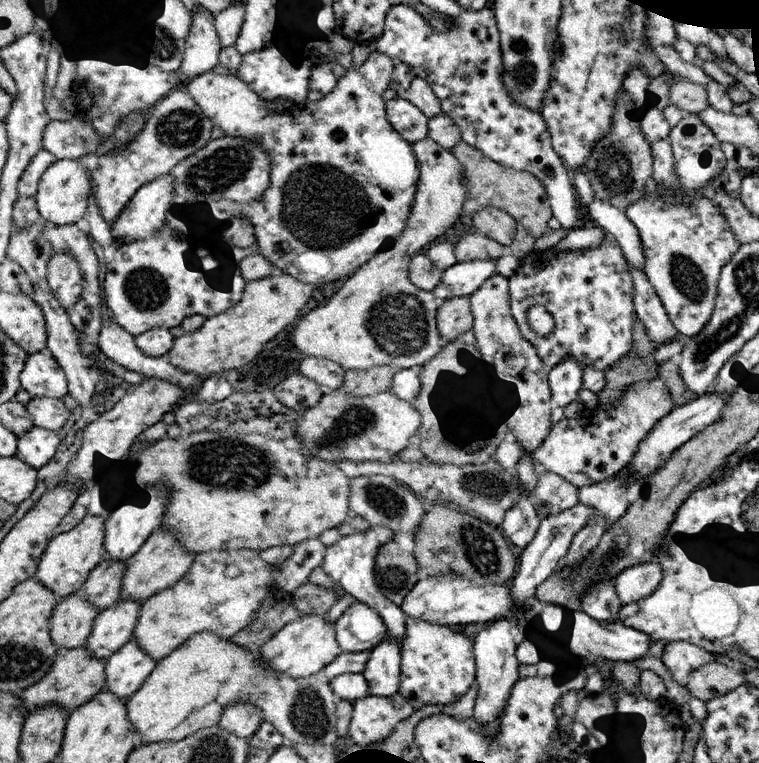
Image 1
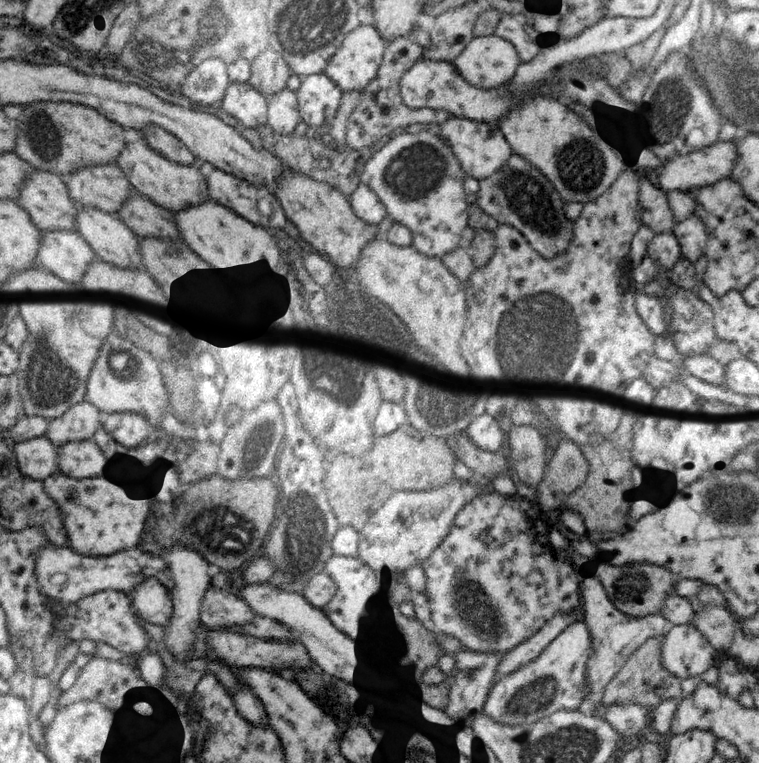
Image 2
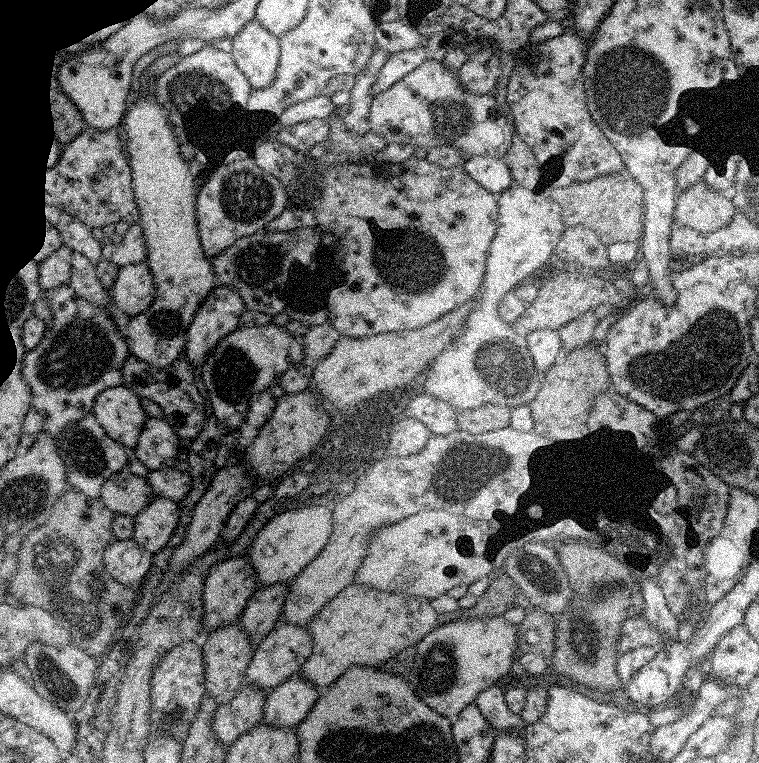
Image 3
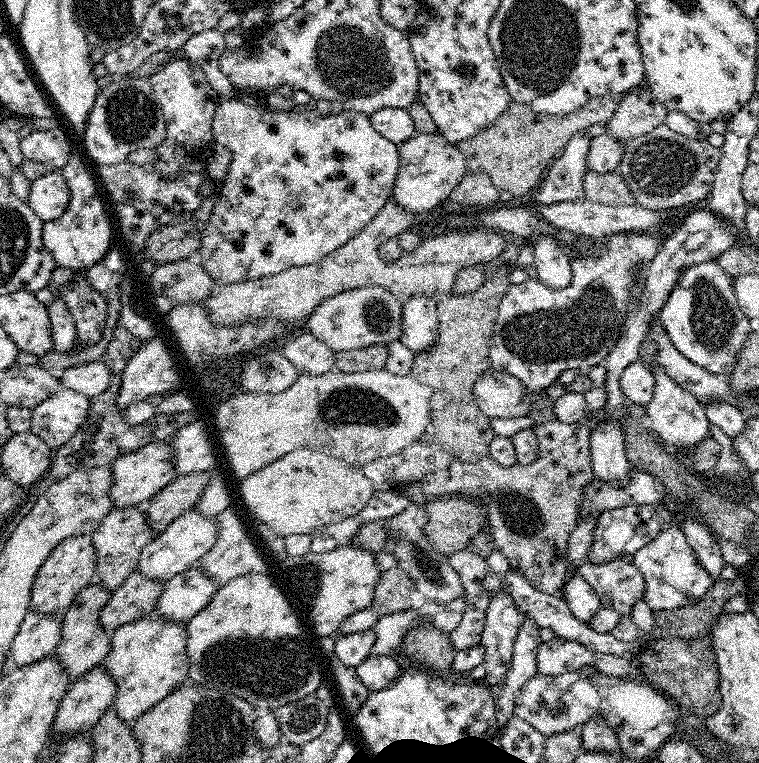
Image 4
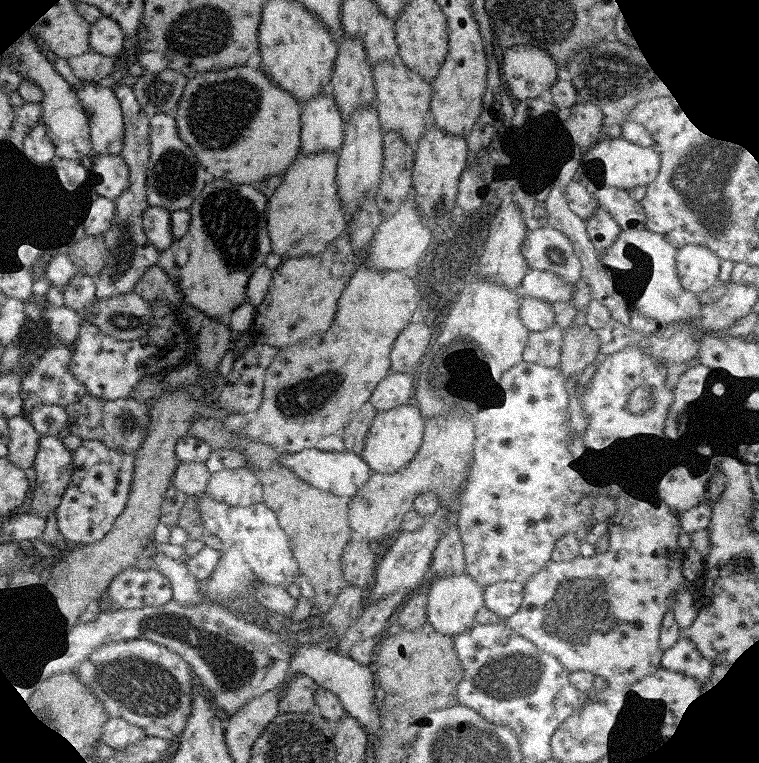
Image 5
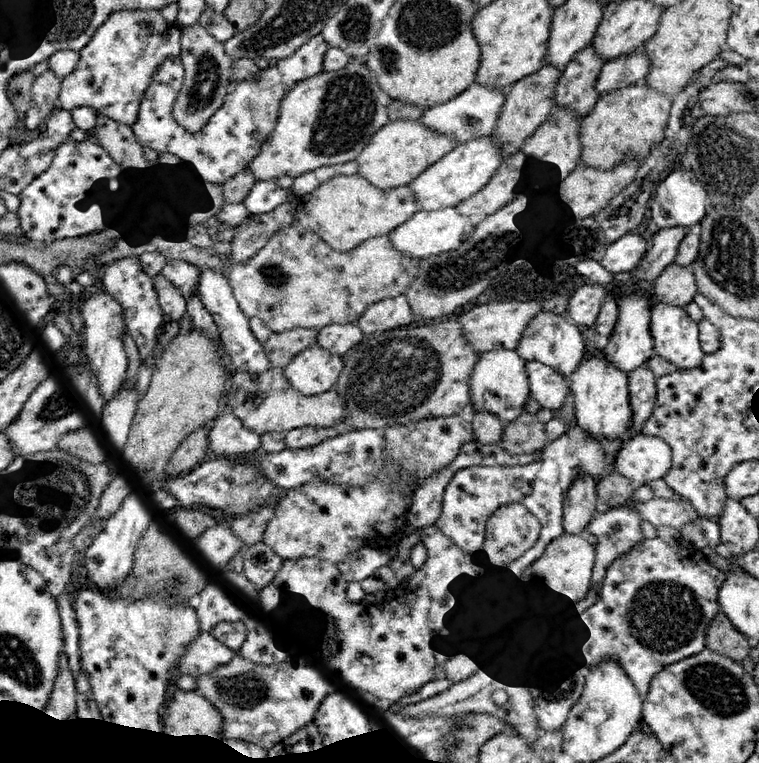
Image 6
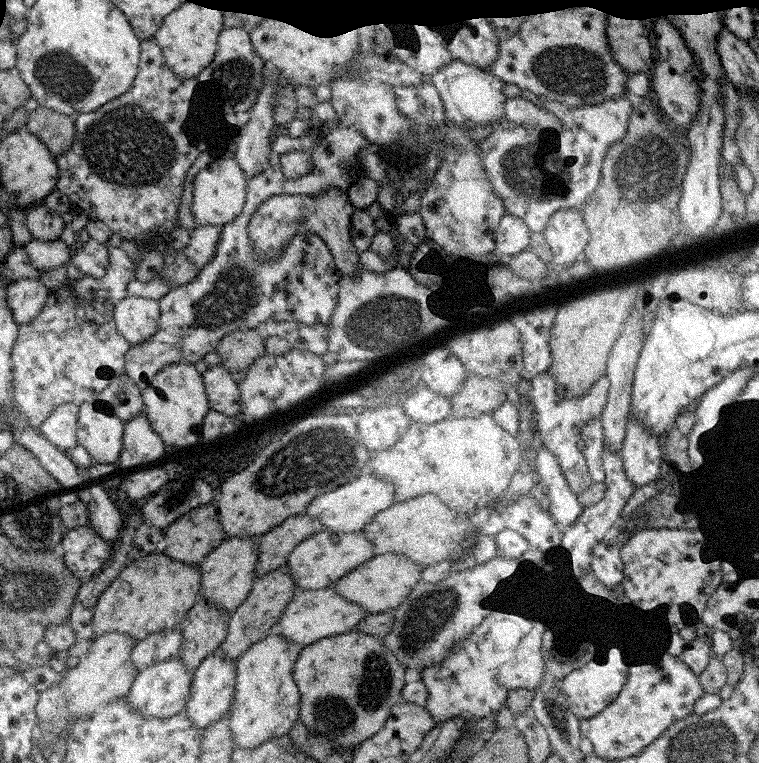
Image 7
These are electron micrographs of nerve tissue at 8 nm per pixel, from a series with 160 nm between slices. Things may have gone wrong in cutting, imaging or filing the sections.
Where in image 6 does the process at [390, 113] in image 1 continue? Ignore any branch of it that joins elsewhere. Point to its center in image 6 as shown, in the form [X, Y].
[260, 565]

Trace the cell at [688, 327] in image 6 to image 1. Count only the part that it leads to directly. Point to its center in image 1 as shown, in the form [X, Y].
[17, 314]

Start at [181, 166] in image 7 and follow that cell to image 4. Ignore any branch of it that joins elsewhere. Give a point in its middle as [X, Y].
[19, 79]

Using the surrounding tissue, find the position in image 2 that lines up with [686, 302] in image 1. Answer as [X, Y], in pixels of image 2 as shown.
[524, 683]

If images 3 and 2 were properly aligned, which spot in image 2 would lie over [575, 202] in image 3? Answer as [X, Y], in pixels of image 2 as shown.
[619, 461]

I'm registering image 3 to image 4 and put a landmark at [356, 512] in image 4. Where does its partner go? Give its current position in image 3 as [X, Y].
[504, 563]

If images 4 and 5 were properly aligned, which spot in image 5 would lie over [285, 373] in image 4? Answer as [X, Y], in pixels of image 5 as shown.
[401, 354]

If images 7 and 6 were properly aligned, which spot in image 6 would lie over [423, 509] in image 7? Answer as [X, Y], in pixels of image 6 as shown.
[340, 241]

